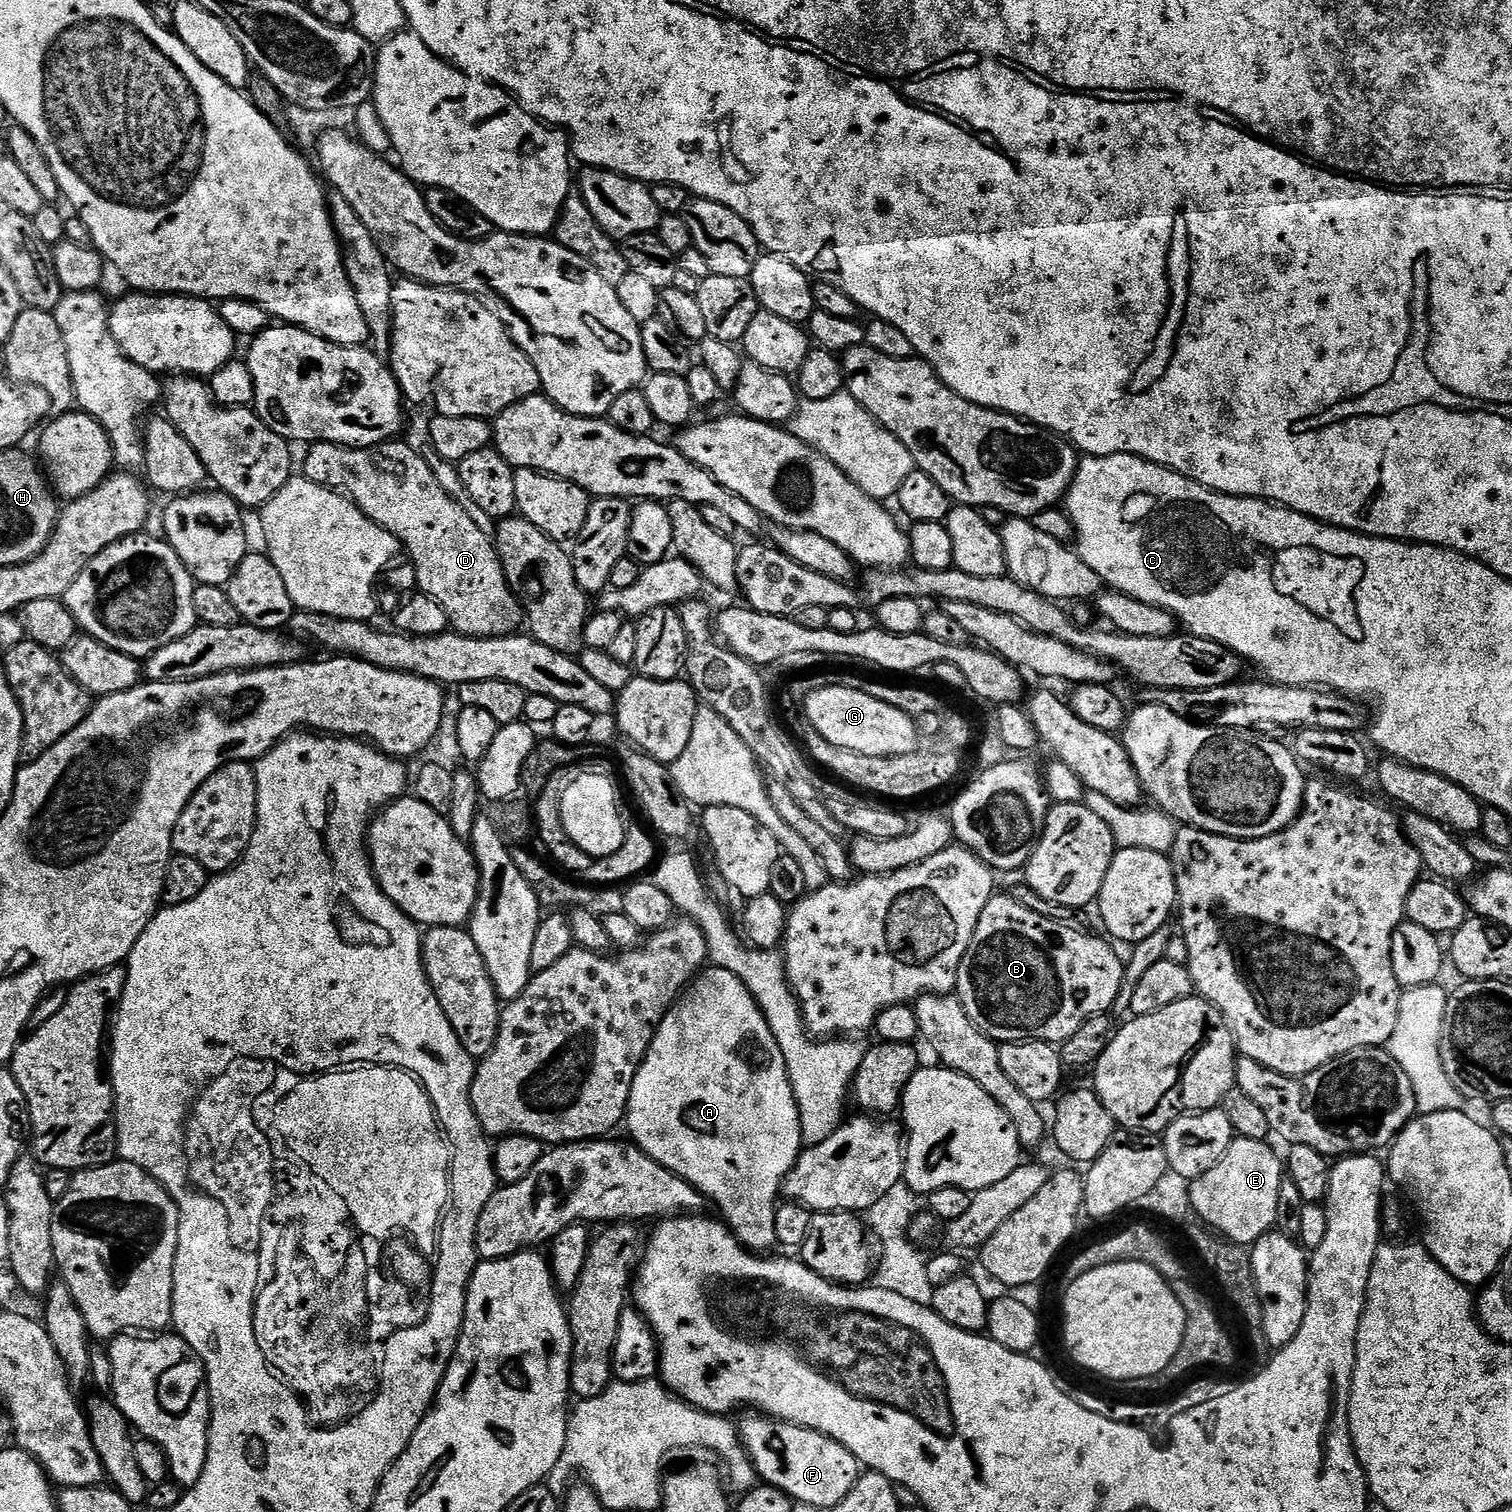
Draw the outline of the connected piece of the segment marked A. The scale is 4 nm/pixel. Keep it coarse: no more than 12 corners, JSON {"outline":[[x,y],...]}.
{"outline":[[708,966],[656,1025],[631,1143],[777,1247],[802,1151],[750,990]]}

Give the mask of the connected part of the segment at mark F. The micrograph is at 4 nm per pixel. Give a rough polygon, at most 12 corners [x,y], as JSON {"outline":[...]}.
{"outline":[[748,1414],[757,1477],[829,1510],[862,1465],[821,1432]]}

